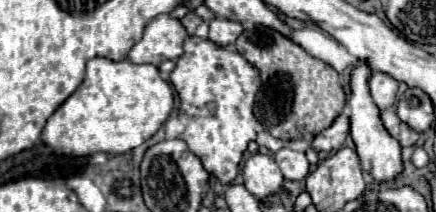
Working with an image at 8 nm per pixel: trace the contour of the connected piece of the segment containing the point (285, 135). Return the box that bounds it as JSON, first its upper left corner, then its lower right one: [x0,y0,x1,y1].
[236,28,346,142]

